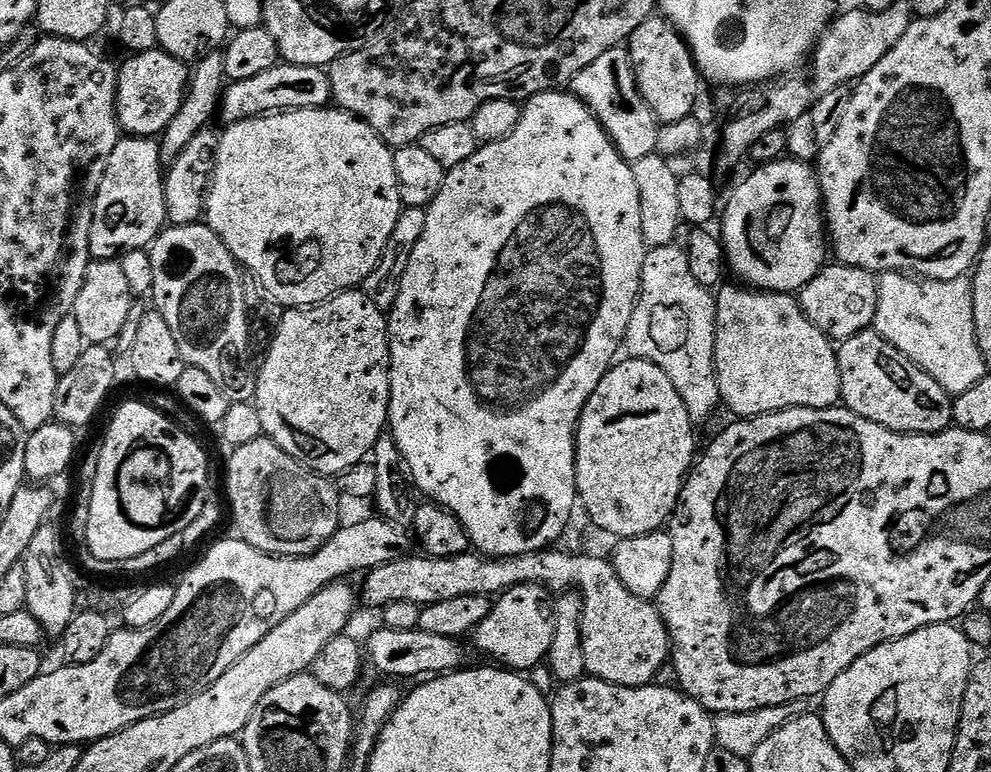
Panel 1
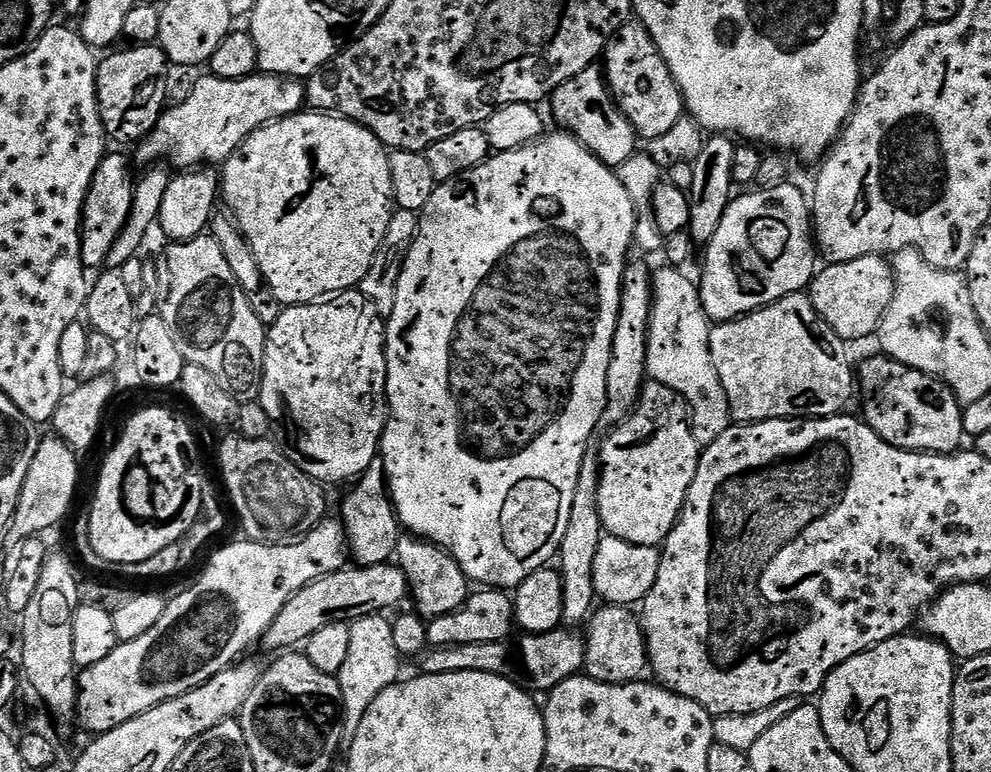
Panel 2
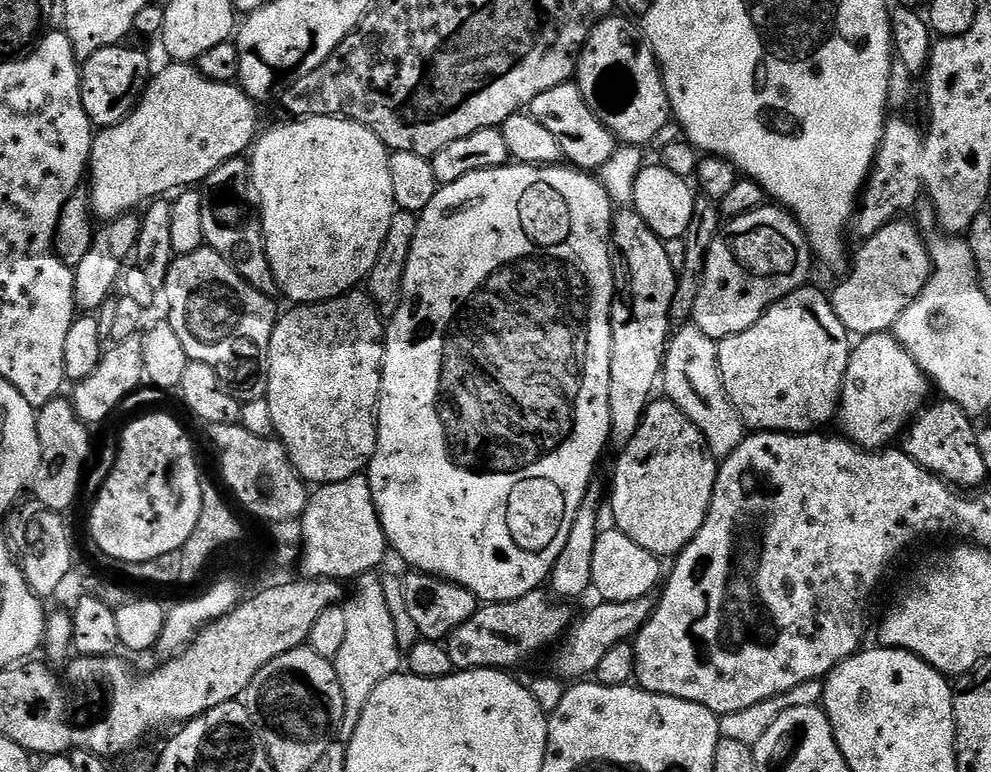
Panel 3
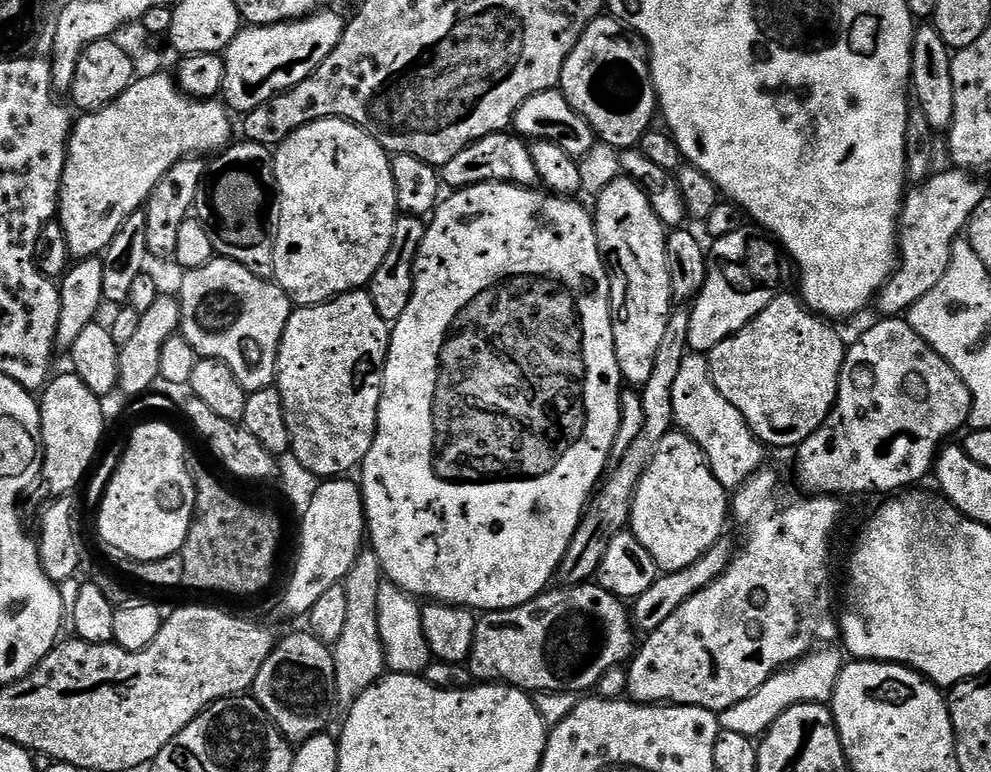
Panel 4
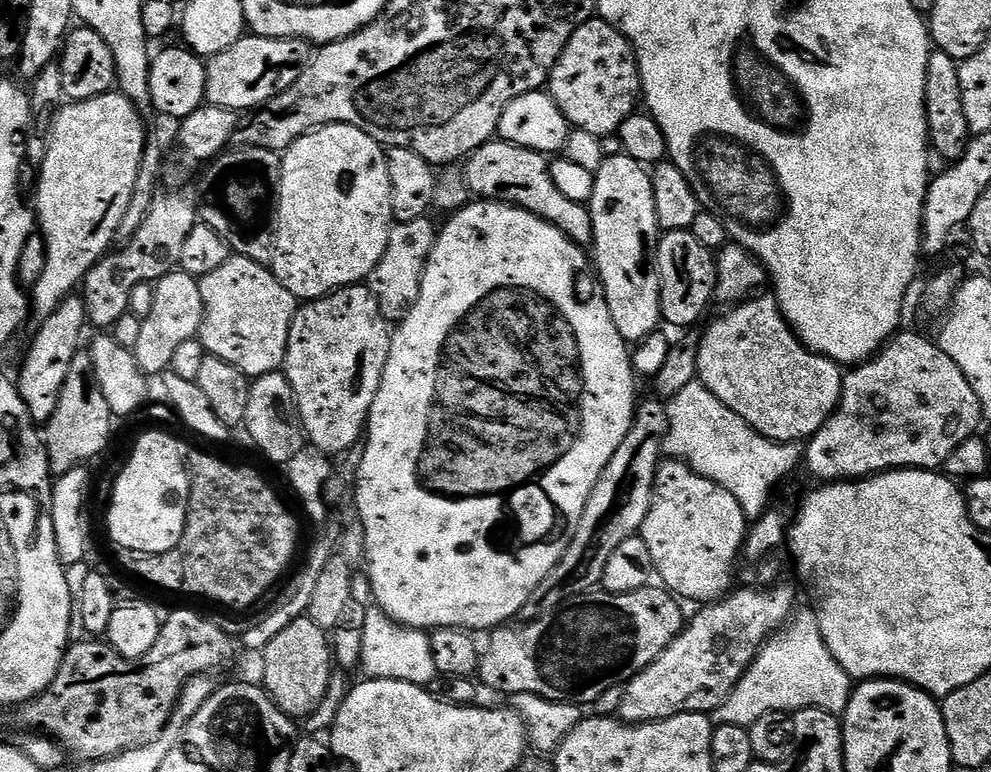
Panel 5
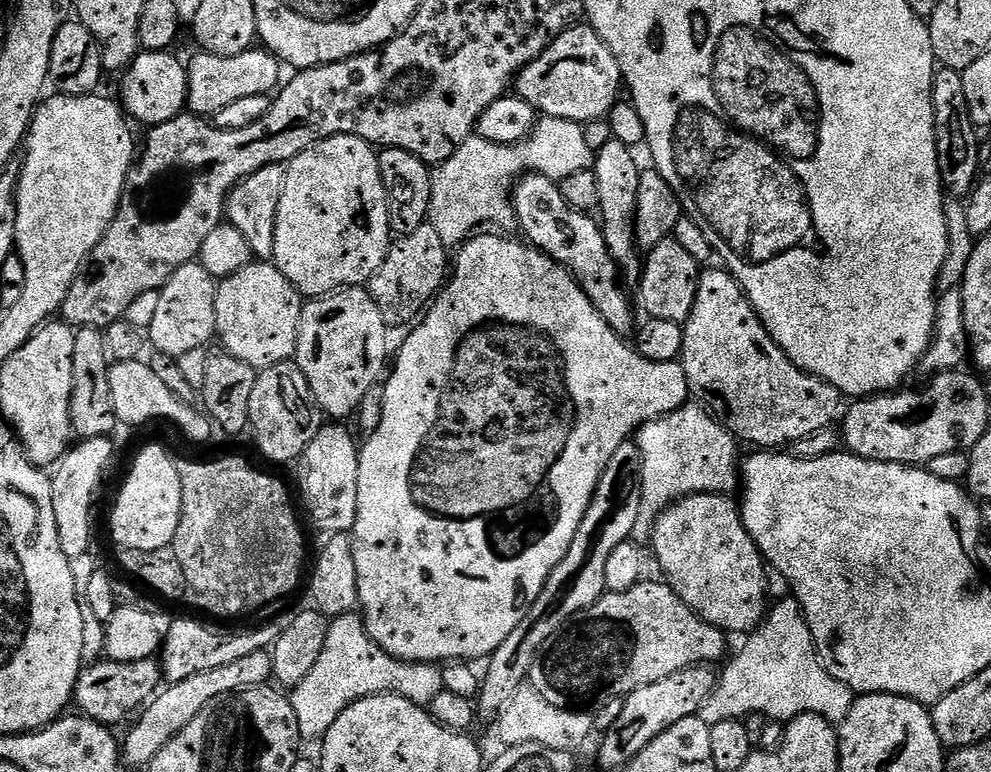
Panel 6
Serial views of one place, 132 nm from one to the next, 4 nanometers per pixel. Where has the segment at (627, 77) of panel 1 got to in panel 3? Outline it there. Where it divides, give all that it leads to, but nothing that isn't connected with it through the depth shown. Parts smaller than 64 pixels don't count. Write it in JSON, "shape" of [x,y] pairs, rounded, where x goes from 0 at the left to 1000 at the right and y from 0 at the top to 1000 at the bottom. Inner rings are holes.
{"shape":[[[580,106],[564,109],[559,111],[559,117],[551,117],[551,122],[543,122],[535,137],[535,148],[547,158],[547,163],[551,163],[551,168],[555,168],[563,184],[567,184],[570,209],[586,220],[605,219],[612,210],[616,210],[623,194],[622,177],[595,142],[584,109]]]}

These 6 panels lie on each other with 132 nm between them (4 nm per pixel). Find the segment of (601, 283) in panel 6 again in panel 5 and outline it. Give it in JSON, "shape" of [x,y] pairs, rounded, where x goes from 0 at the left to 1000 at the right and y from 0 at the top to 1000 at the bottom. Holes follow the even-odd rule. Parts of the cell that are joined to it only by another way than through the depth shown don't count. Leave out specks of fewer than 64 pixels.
{"shape":[[[497,179],[478,194],[467,209],[466,232],[468,242],[477,255],[499,259],[503,264],[518,264],[520,269],[531,272],[567,298],[577,312],[586,319],[597,315],[597,280],[592,264],[575,262],[571,251],[566,251],[555,231],[555,207],[550,198],[540,197],[504,179]]]}

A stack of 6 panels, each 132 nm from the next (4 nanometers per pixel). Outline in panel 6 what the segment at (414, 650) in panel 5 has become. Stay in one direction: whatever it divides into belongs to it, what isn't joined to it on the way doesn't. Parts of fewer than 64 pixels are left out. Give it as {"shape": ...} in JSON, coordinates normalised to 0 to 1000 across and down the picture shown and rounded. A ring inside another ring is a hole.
{"shape":[[[359,793],[338,799],[332,807],[329,837],[321,847],[321,858],[313,873],[294,892],[293,905],[297,925],[301,925],[301,946],[308,960],[325,956],[341,935],[341,925],[357,909],[370,902],[397,896],[419,912],[434,915],[438,904],[448,895],[446,869],[440,860],[415,860],[412,855],[400,855],[367,815],[366,802]]]}

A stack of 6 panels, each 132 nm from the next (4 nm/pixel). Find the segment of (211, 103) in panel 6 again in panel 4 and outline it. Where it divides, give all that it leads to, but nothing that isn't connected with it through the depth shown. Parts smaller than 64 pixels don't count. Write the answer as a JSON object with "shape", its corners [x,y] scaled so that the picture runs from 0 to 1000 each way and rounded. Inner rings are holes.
{"shape":[[[336,13],[316,16],[314,21],[305,21],[301,26],[290,26],[287,31],[259,31],[243,35],[241,44],[232,54],[225,69],[226,74],[226,117],[224,130],[235,146],[249,148],[260,137],[272,132],[283,119],[291,119],[301,106],[305,106],[335,69],[337,60],[347,43],[348,22],[343,22]]]}

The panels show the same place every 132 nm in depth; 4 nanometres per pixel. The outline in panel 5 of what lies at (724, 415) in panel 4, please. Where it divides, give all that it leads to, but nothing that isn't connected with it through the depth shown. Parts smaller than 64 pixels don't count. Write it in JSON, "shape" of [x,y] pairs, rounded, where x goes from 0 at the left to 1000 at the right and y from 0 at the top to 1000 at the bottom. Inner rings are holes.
{"shape":[[[705,491],[688,500],[685,510],[677,514],[673,525],[674,566],[670,569],[670,585],[699,606],[704,615],[719,622],[721,627],[729,630],[729,635],[741,640],[741,645],[745,645],[745,655],[749,655],[756,675],[762,676],[771,667],[776,657],[775,646],[779,642],[779,631],[789,626],[803,605],[808,605],[812,582],[806,574],[787,575],[784,570],[774,570],[752,544],[745,541],[745,536],[741,536],[737,526],[725,521],[725,516],[720,516],[720,510],[716,510],[716,505],[712,505],[712,500]]]}

